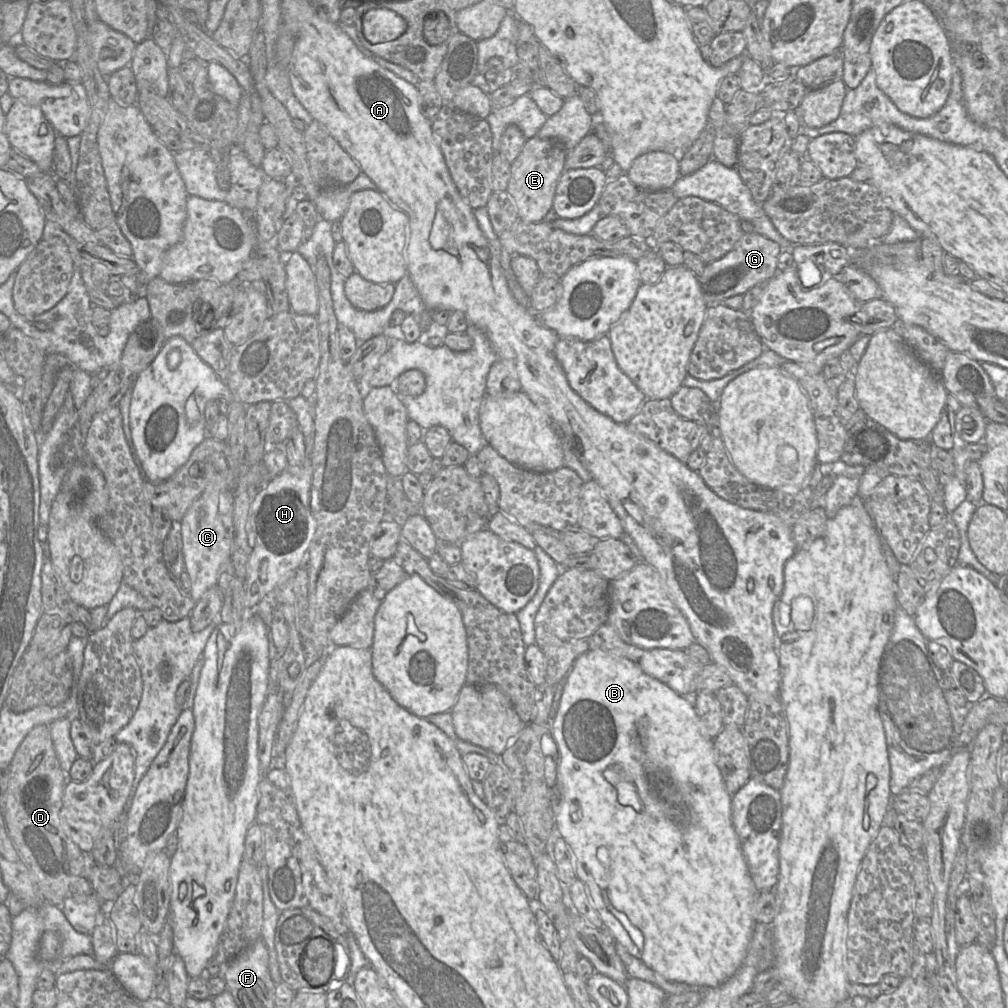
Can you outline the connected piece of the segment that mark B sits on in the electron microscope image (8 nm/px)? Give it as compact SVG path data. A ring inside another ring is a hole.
M601 649L588 650L577 657L568 672L548 741L556 753L558 796L554 816L555 830L571 848L576 876L587 886L591 902L604 926L610 929L615 941L621 943L632 956L643 961L665 979L710 988L721 985L739 969L748 951L755 926L751 909L758 890L750 876L733 826L732 795L726 790L717 766L713 740L704 738L700 733L698 717L691 699L646 674L636 663L620 654ZM605 770L617 772L619 780L625 779L634 786L640 796L639 809L619 803L617 789L605 778Z

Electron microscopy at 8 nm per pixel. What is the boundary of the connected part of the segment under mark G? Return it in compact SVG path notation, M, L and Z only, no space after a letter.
M744 232L734 248L718 260L706 264L698 277L700 289L707 305L723 303L735 295L744 295L756 284L772 278L778 272L781 247L757 232Z

